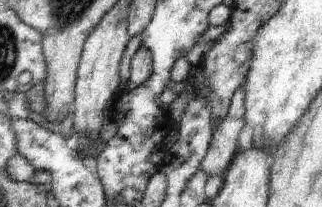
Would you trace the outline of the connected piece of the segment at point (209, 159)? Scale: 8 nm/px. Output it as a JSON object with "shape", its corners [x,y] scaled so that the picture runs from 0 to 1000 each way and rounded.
{"shape":[[[748,411],[720,459],[705,556],[661,599],[668,623],[655,633],[655,681],[618,802],[643,860],[689,845],[736,729],[736,643],[758,604],[758,469]]]}

